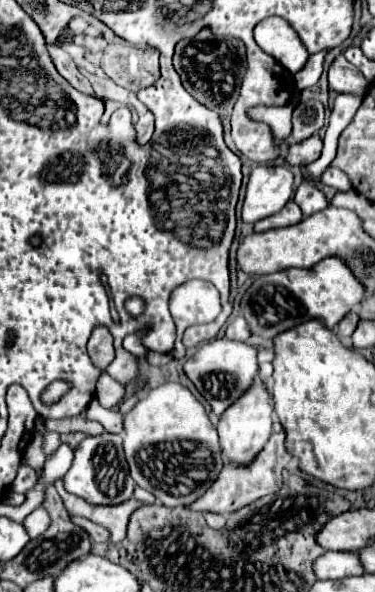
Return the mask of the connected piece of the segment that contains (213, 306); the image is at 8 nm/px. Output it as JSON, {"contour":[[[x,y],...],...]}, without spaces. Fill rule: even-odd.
{"contour":[[[201,279],[185,281],[177,289],[173,289],[169,299],[169,311],[177,325],[173,357],[181,359],[185,355],[185,347],[181,343],[183,331],[191,325],[199,325],[205,321],[209,323],[219,315],[221,311],[219,291],[209,281],[201,281]],[[203,297],[207,297],[207,301]]]}

